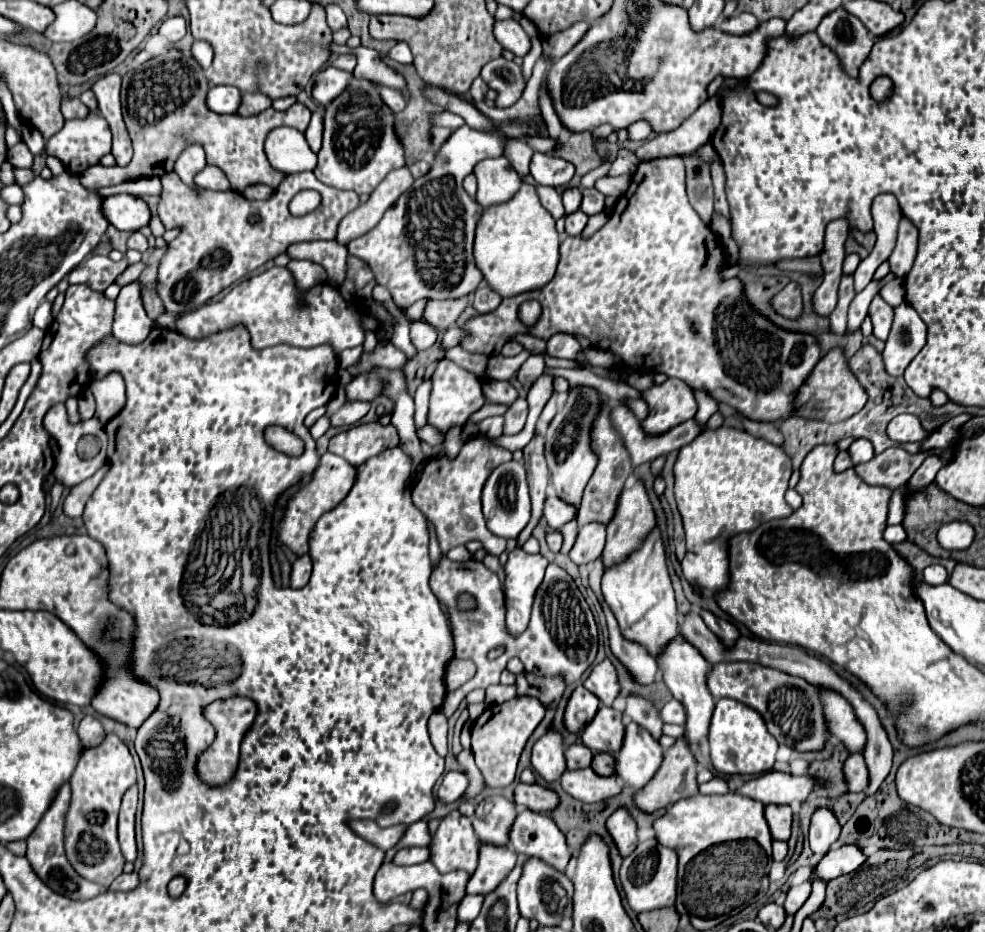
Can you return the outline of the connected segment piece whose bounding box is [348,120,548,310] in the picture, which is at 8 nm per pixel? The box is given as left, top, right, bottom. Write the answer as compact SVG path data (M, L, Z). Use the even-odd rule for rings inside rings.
M508 120L496 124L494 132L480 132L462 126L450 134L450 138L436 150L430 172L418 178L400 200L386 210L384 218L364 236L348 244L348 252L364 260L378 284L392 292L398 308L406 310L420 298L448 300L474 294L482 282L472 256L474 230L480 220L482 206L470 198L462 186L464 178L484 158L498 158L504 154L506 140L524 140L530 136L546 136L548 128L544 120L522 122ZM466 278L466 286L460 282Z

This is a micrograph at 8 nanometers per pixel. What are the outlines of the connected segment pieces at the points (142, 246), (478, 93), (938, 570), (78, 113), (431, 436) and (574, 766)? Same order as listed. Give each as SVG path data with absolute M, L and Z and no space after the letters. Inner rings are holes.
M134 232L134 234L128 238L128 248L138 250L138 252L146 252L146 250L148 250L148 240L146 240L140 232Z
M478 76L474 82L472 82L472 88L470 88L470 94L474 100L484 100L484 94L488 92L488 84Z
M932 564L932 566L924 568L922 578L924 578L928 584L938 586L938 584L944 584L944 582L946 582L946 570L944 570L944 566L940 566L940 564Z
M62 98L60 112L66 120L72 120L72 118L86 118L90 110L80 102L80 98Z
M422 426L422 428L418 428L416 430L416 434L418 434L418 438L420 440L424 440L424 442L428 442L430 446L438 446L438 444L442 444L444 442L444 438L442 438L442 434L434 428L434 426Z
M572 744L564 750L564 758L566 758L568 770L578 770L578 768L588 768L594 754L582 744Z

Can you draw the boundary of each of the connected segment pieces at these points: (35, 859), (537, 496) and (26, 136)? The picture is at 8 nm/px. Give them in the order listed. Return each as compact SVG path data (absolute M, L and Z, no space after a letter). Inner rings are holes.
M64 782L60 786L58 794L54 796L50 808L42 816L38 828L30 834L26 858L28 858L30 866L34 868L34 872L40 876L40 880L46 886L50 886L54 892L66 894L72 900L88 900L88 898L94 898L94 896L102 894L106 888L100 886L100 884L94 884L90 880L84 880L80 874L76 874L76 870L70 866L70 862L64 856L64 816L66 816L68 804L70 804L70 784Z
M534 434L532 442L524 448L524 468L526 468L530 500L532 500L532 518L530 518L530 524L522 530L522 534L516 538L518 548L524 546L524 542L532 536L532 530L538 526L542 518L546 486L550 480L546 458L544 458L544 438L540 434Z
M24 126L22 140L26 142L26 146L30 148L30 152L32 152L34 156L40 156L40 154L42 154L42 150L44 150L44 138L38 136L38 132L34 132L34 130L30 130L30 128Z

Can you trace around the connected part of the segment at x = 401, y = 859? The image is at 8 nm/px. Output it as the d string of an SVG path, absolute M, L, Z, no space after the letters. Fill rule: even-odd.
M402 848L396 852L394 862L396 864L422 864L430 858L430 852L426 848Z

